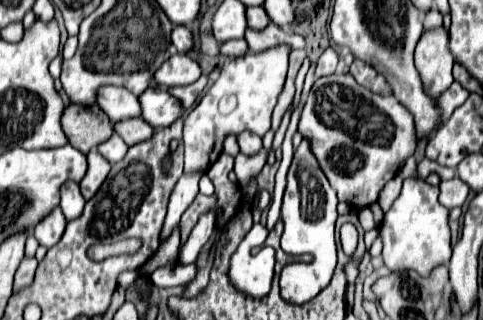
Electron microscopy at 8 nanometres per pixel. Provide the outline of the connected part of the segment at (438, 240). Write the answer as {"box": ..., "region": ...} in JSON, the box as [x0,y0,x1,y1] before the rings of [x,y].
{"box":[379,180,451,274],"region":[[[405,180],[399,198],[379,226],[383,240],[383,262],[391,272],[415,270],[417,274],[431,274],[435,266],[445,266],[451,258],[451,228],[449,210],[437,200],[439,188],[425,180]]]}

